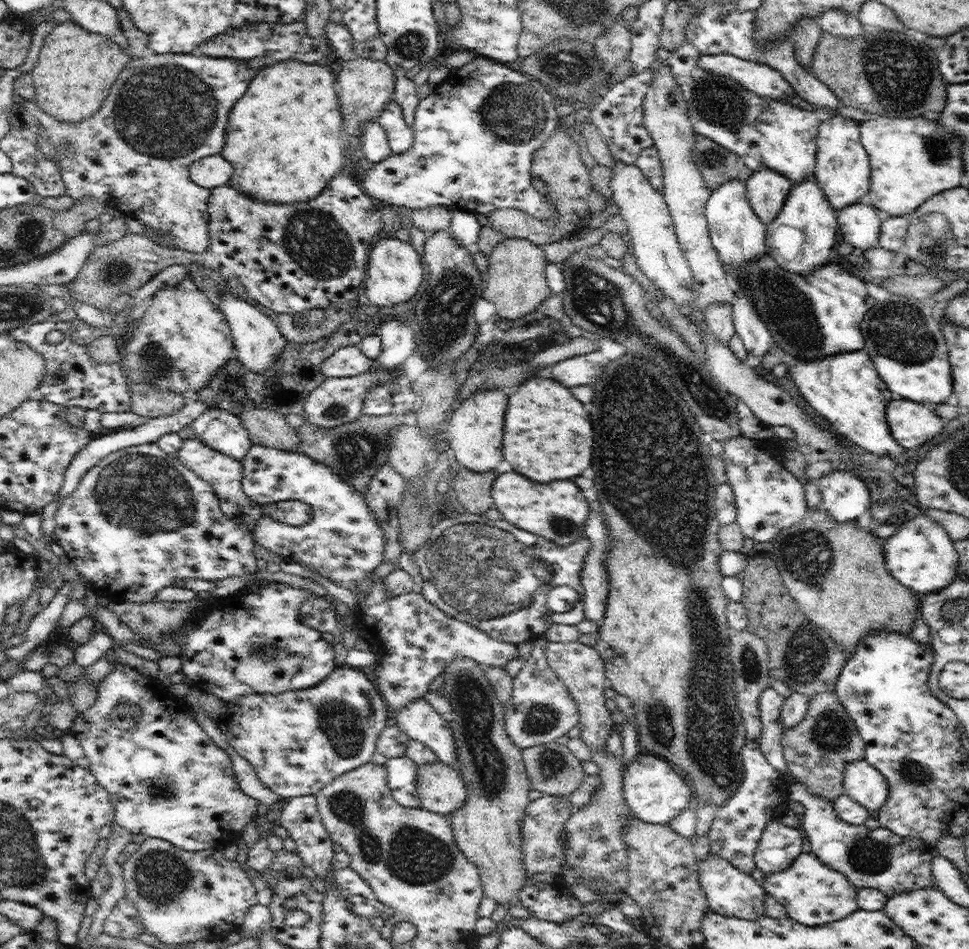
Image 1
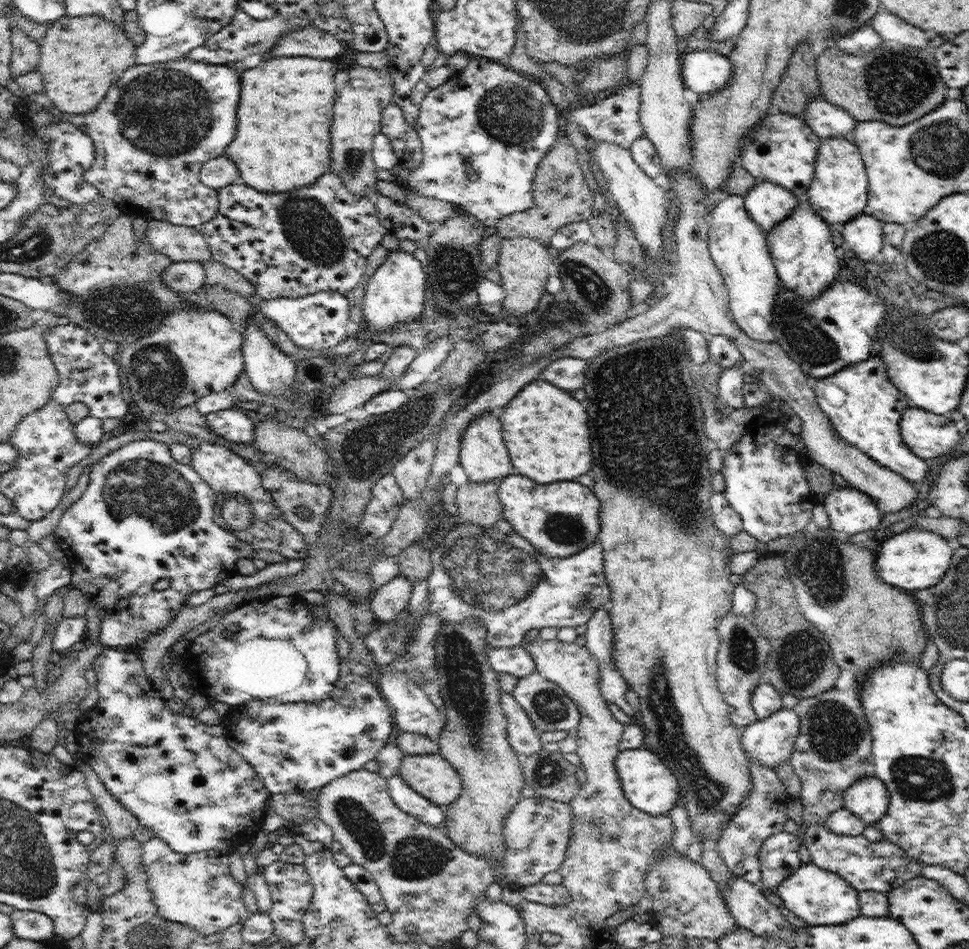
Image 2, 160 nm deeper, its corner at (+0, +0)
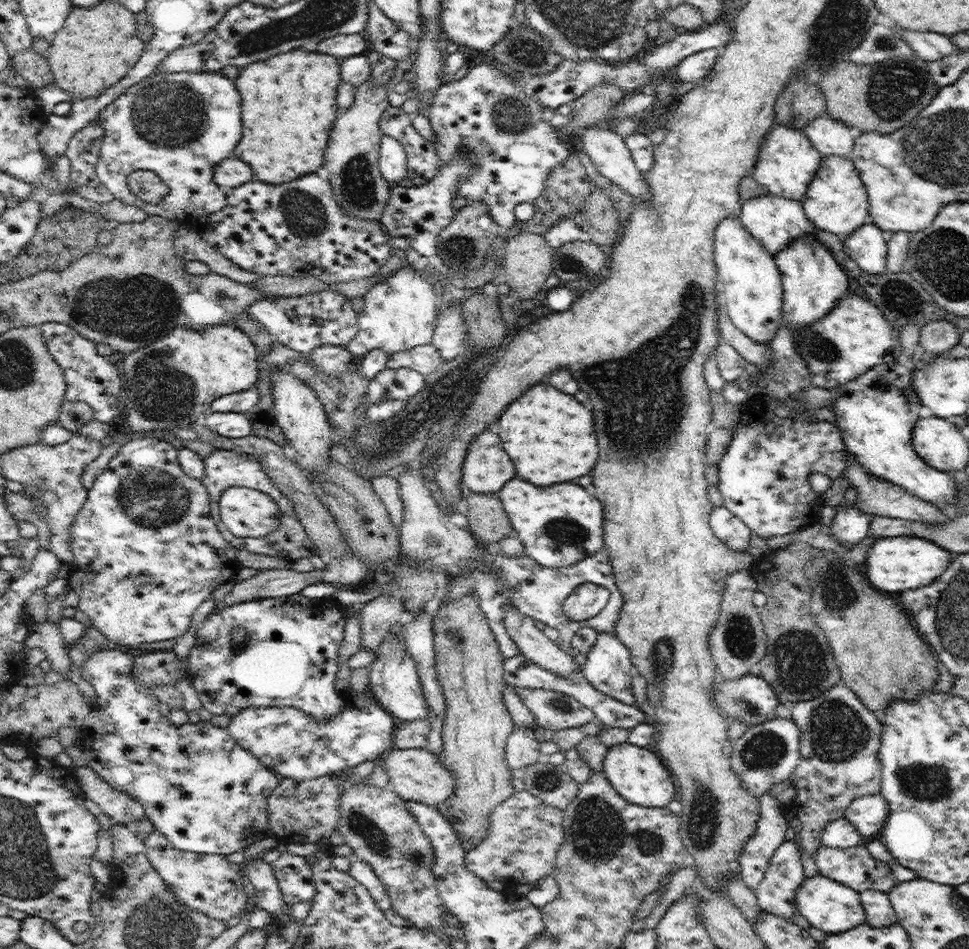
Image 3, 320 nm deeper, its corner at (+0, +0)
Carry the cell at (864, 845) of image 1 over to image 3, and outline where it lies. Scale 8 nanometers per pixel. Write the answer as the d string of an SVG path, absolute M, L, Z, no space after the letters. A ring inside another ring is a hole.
M866 843L852 848L830 848L821 844L818 847L816 857L814 857L820 874L855 890L860 893L864 890L879 890L889 893L893 886L898 884L904 873L899 868L895 868L894 873L890 873L888 865L872 857L866 847Z

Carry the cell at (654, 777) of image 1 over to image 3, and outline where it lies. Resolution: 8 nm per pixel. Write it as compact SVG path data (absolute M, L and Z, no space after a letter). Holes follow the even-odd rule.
M628 742L609 748L603 761L604 775L622 798L631 804L648 808L662 808L673 802L677 797L676 784L673 776L666 770L665 764L658 758L653 749Z

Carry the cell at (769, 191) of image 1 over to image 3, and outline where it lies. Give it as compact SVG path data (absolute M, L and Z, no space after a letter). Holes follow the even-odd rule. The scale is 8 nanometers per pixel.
M771 193L744 201L739 221L772 256L778 255L792 241L806 234L811 234L815 229L812 222L808 220L800 200L796 201Z

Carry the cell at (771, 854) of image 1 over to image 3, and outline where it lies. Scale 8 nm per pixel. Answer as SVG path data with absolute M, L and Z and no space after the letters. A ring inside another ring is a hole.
M785 840L776 849L756 894L762 910L790 921L799 913L795 898L805 879L801 853L797 840Z

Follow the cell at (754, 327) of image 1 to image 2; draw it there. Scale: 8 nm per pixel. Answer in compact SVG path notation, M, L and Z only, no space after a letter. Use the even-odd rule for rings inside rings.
M729 194L713 207L708 231L709 252L726 284L734 322L750 338L774 342L775 332L770 322L780 281L768 250L767 234L750 218L744 197Z

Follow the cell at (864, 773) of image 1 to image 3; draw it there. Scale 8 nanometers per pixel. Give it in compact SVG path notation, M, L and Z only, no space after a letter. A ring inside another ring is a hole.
M881 793L866 795L850 803L845 812L845 819L854 825L866 842L878 836L888 818L889 809L888 801Z

